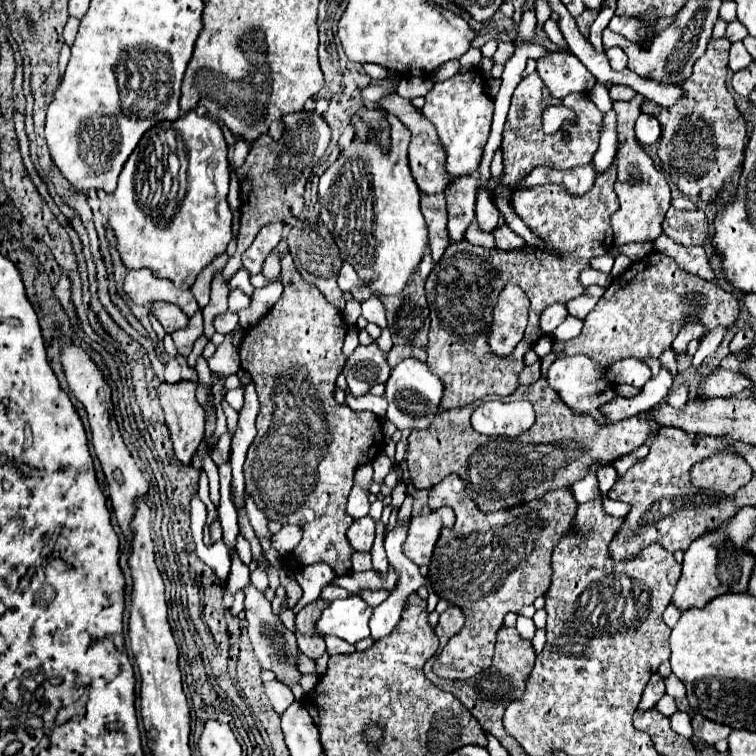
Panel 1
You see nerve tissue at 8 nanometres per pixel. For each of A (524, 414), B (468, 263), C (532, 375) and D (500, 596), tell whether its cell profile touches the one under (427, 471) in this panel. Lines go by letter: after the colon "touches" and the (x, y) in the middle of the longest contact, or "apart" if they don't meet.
A: touches (505, 435)
B: touches (455, 407)
C: touches (531, 383)
D: touches (496, 510)

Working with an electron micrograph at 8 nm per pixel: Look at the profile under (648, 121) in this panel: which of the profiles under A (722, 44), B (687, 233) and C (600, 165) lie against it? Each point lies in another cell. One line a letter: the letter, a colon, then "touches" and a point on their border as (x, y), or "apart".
A: touches (657, 120)
B: apart
C: apart

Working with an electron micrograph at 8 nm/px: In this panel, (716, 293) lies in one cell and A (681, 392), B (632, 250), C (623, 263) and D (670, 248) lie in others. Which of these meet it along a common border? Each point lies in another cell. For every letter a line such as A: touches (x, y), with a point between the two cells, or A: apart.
A: apart
B: touches (644, 256)
C: touches (624, 272)
D: touches (683, 268)

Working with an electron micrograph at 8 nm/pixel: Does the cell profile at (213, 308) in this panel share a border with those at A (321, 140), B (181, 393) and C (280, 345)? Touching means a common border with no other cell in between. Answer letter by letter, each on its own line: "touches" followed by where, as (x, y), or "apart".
A: touches (223, 276)
B: apart
C: apart

